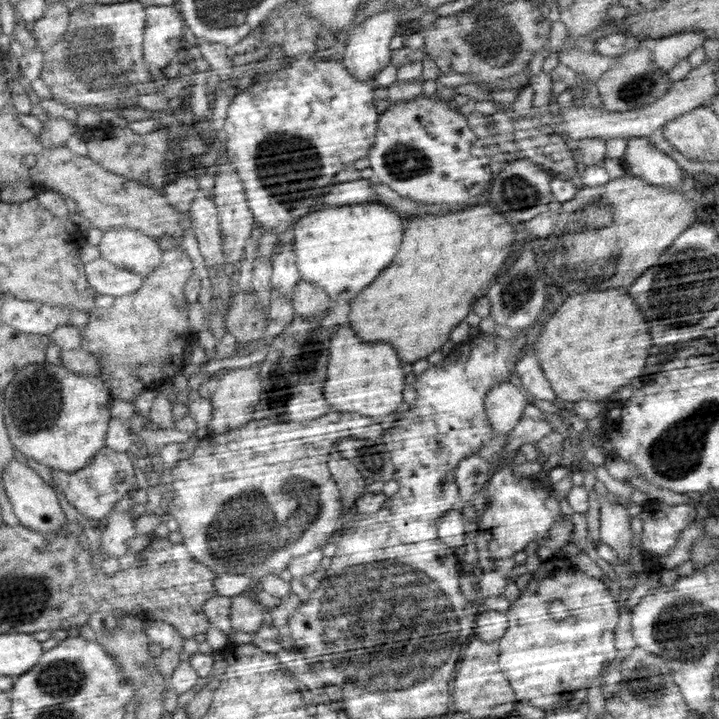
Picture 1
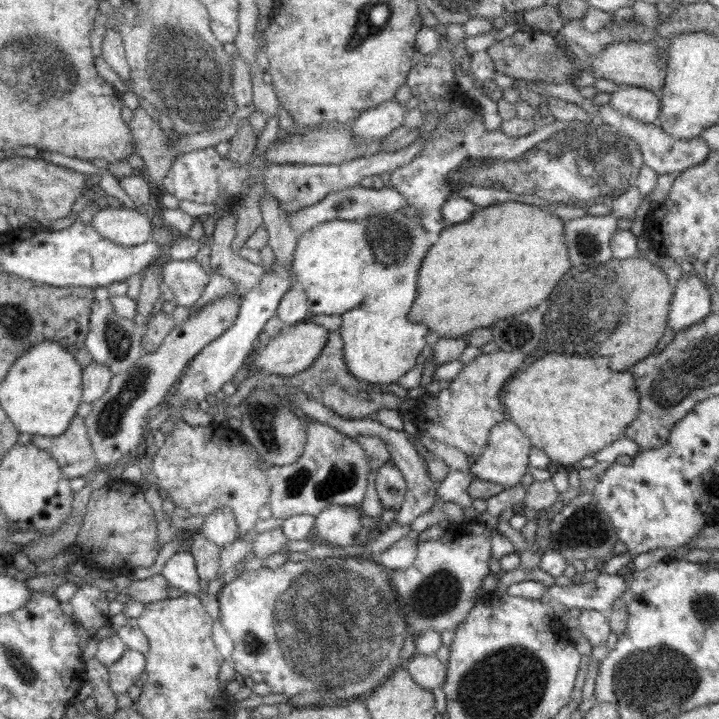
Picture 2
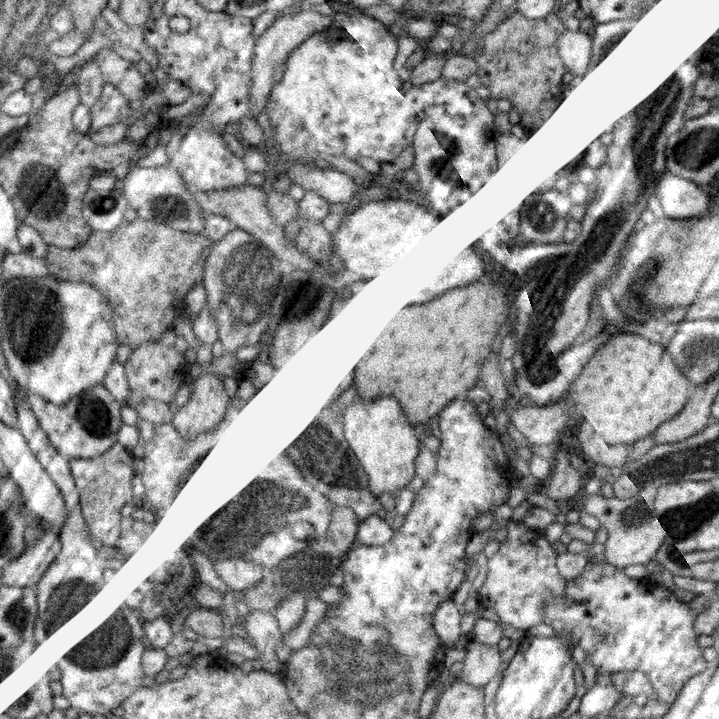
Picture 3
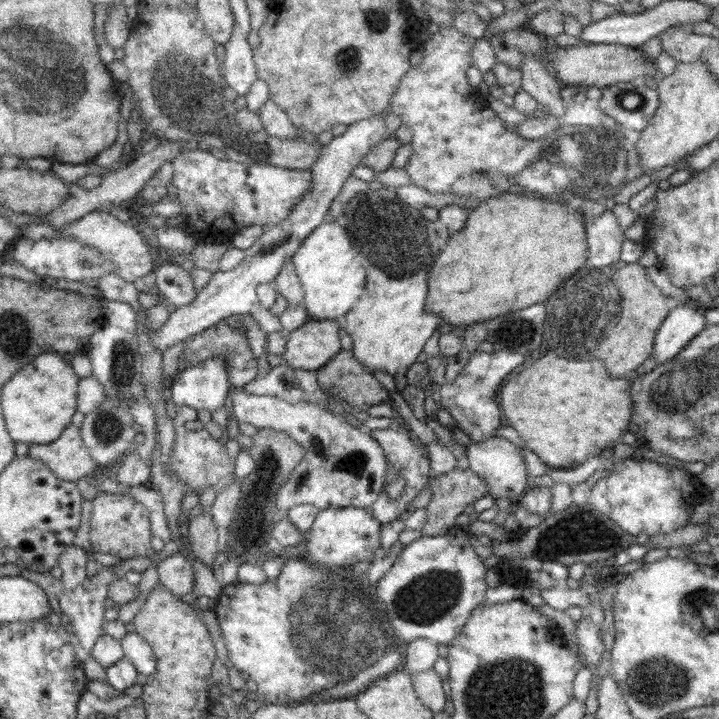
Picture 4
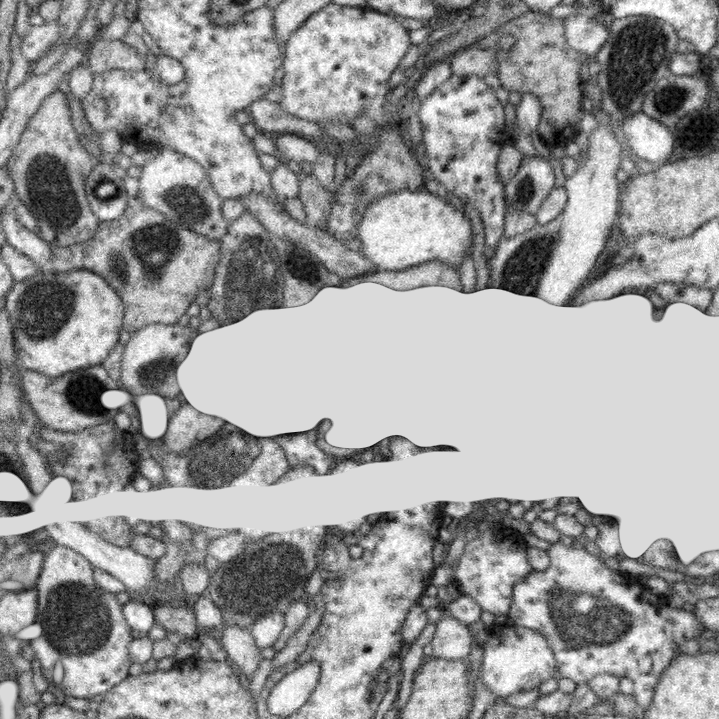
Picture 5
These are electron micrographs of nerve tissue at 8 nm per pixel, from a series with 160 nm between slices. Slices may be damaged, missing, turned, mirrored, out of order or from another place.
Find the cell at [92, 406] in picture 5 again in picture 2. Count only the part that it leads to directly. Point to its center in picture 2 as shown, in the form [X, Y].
[73, 451]

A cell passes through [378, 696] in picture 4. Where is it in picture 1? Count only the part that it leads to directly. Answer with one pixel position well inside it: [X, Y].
[479, 689]

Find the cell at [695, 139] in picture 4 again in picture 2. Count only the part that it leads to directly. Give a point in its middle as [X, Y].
[698, 92]

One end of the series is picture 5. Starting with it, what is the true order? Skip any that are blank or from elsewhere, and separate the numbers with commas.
5, 3, 1, 2, 4

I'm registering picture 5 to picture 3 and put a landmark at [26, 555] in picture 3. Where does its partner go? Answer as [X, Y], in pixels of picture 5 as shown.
[22, 553]

